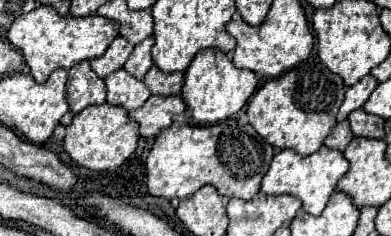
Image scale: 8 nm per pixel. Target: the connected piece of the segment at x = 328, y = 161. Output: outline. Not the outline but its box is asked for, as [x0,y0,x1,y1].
[261,146,349,216]

